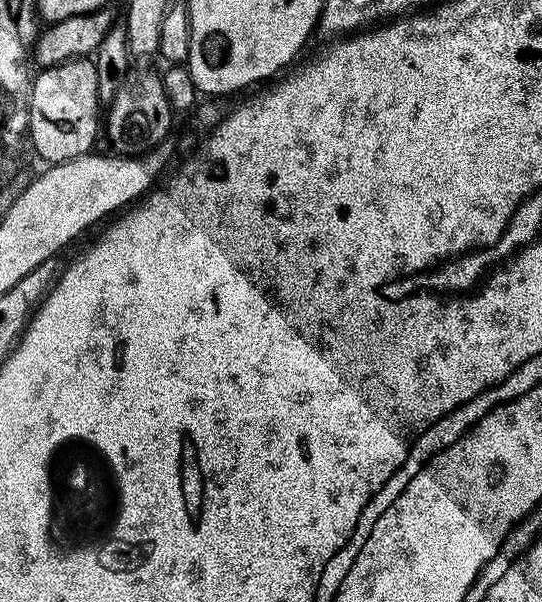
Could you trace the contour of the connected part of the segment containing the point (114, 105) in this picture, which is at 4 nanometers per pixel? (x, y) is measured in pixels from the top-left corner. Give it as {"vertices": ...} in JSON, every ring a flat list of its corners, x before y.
{"vertices":[[133,71,106,108,106,132,108,128,111,151,121,156,143,157,170,136,172,119,174,113,166,98,163,79,157,73,155,76,152,72]]}

